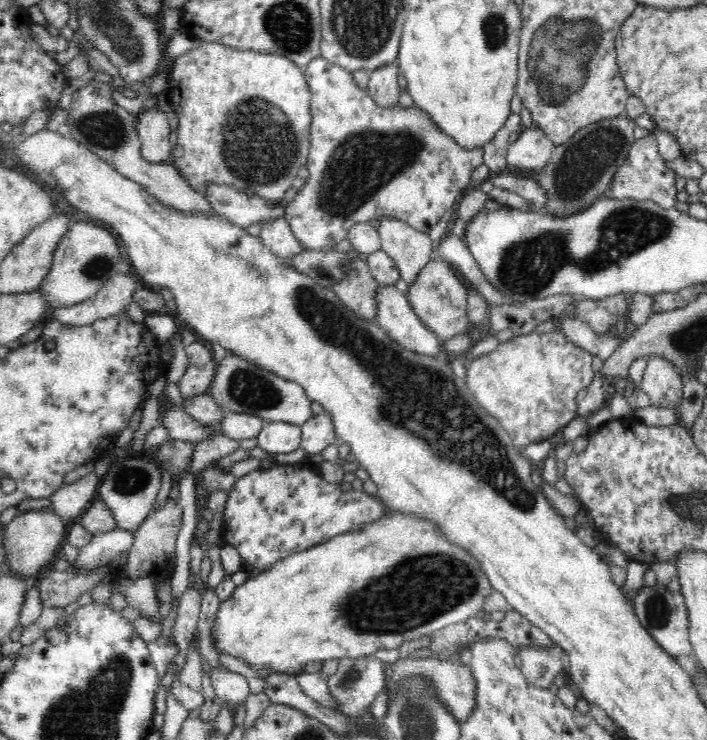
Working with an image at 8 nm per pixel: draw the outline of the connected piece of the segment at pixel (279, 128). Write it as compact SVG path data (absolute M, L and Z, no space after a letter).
M202 41L199 47L194 47L173 60L173 67L168 78L169 87L166 90L166 98L172 111L178 116L178 129L176 130L178 142L172 148L171 162L189 182L189 185L203 195L206 194L208 184L219 184L220 186L234 186L249 195L256 195L271 202L282 200L286 190L292 186L294 178L304 172L309 156L313 97L305 80L304 69L282 55L242 51L220 43Z

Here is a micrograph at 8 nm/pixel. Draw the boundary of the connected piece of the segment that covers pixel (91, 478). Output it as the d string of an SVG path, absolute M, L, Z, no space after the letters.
M93 472L74 483L64 483L49 497L52 502L50 508L54 509L54 513L58 514L64 522L76 518L97 499L100 482L101 477Z

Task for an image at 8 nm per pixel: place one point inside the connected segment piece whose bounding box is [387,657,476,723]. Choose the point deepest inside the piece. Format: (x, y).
(455, 686)

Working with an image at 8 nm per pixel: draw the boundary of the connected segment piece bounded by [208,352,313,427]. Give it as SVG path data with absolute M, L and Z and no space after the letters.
M227 352L217 363L208 393L224 409L225 414L251 414L264 421L278 420L299 427L313 415L311 400L300 384L282 379L280 375L261 368L236 353Z

